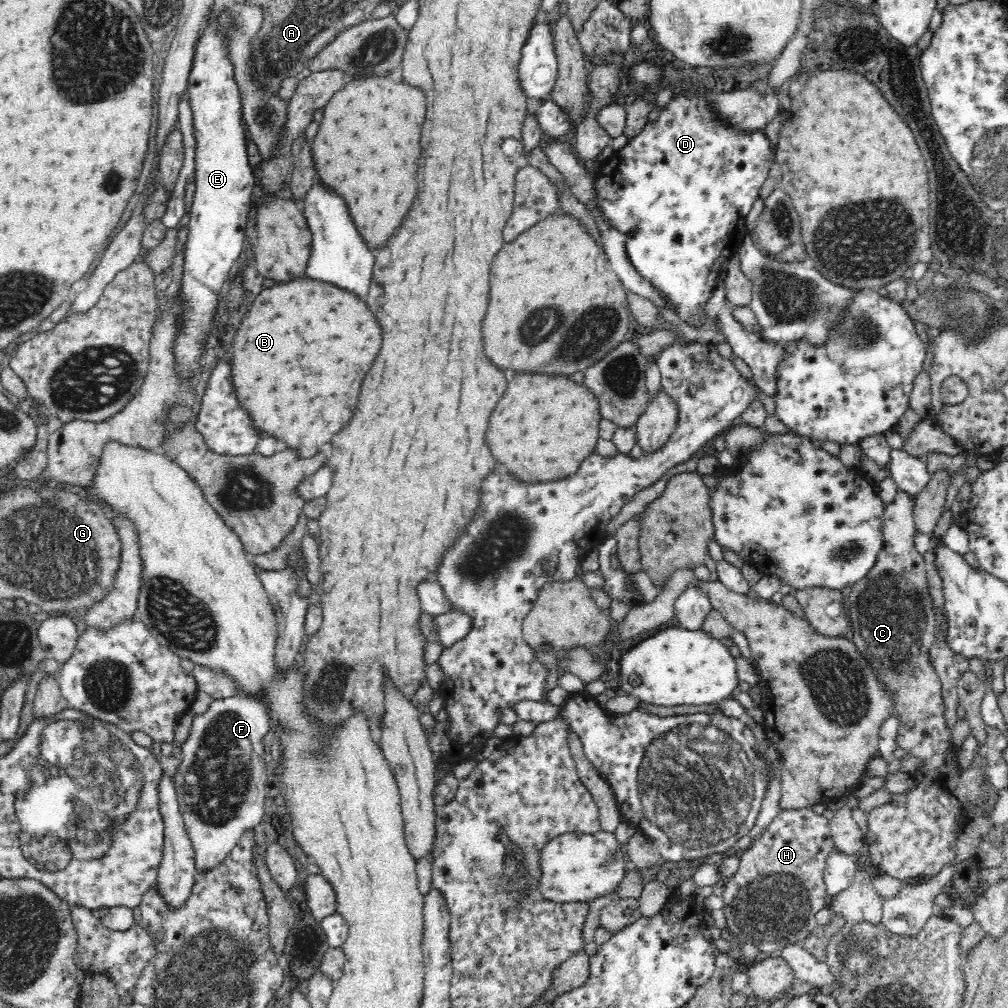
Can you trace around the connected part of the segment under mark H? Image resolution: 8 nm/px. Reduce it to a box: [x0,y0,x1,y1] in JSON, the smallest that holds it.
[722,808,836,955]

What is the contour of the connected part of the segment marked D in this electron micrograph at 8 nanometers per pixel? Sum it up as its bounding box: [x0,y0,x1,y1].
[593,88,776,330]

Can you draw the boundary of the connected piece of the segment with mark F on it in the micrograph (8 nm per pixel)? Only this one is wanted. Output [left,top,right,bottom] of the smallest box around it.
[174,694,268,874]

